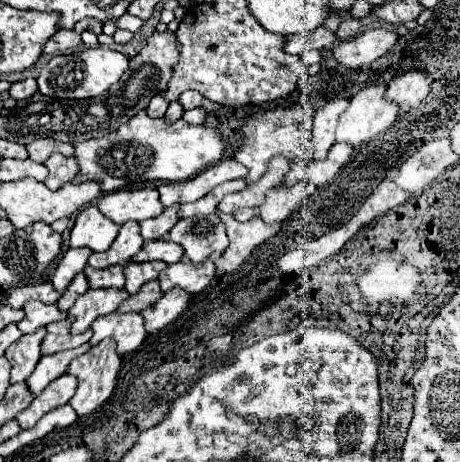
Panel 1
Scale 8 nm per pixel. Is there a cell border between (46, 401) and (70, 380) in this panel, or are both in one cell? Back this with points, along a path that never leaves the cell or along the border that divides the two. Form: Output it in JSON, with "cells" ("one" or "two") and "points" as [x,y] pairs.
{"cells":"one","points":[[54,400]]}

